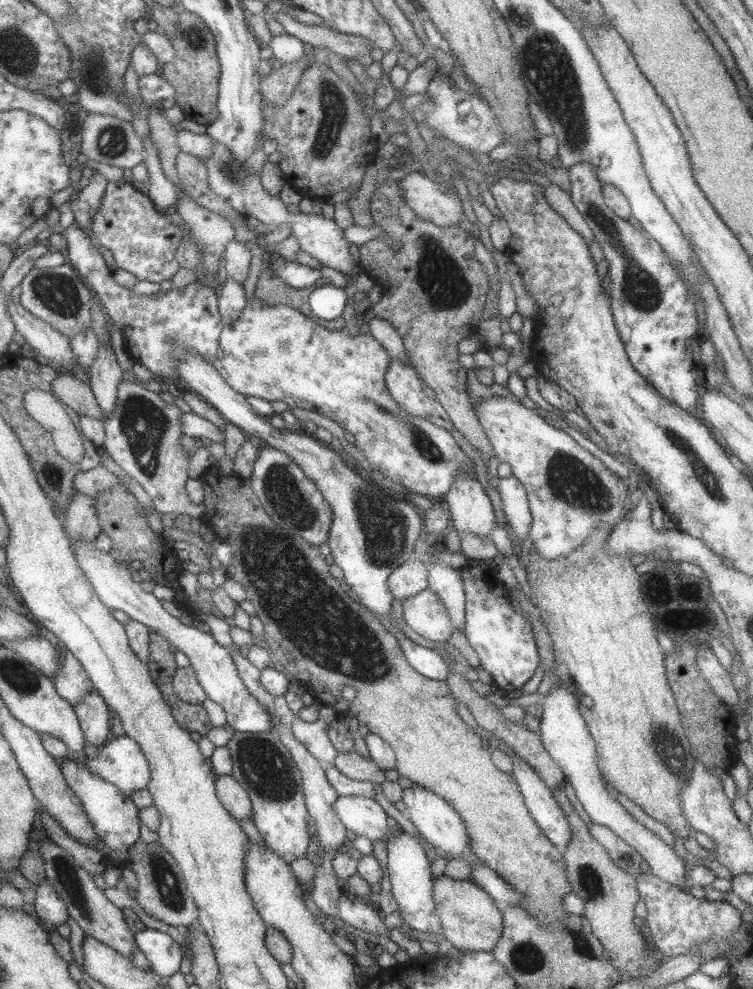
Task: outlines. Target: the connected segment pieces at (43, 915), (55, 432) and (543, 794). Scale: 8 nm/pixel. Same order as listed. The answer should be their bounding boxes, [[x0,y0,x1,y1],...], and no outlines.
[[33,881,71,928],[23,389,81,462],[511,754,572,850]]

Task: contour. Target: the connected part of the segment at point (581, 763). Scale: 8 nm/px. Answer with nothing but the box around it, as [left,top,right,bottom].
[509,682,685,888]

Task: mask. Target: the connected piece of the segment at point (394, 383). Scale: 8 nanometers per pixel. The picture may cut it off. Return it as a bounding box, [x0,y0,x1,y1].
[384,360,454,428]

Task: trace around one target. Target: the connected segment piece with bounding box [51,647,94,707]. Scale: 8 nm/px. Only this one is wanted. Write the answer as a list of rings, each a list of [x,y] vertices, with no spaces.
[[[63,647],[63,652],[64,656],[59,656],[59,658],[61,658],[59,671],[51,678],[51,681],[54,684],[59,698],[67,701],[73,707],[78,704],[88,692],[94,691],[94,688],[92,687],[92,682],[89,680],[88,675],[83,671],[81,664],[67,651],[67,648]]]

